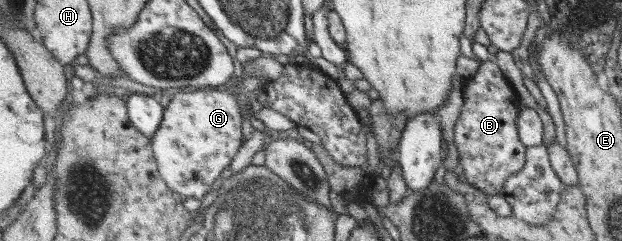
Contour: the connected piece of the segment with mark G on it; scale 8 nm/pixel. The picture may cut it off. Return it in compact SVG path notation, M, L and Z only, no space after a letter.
M228 89L195 90L175 94L165 107L161 126L151 139L160 175L168 187L185 198L191 197L200 201L207 199L208 194L216 195L222 187L223 176L230 169L230 161L244 145L244 123L248 123L248 119L252 121L252 115L256 115L256 107L238 103L236 94L228 94Z

